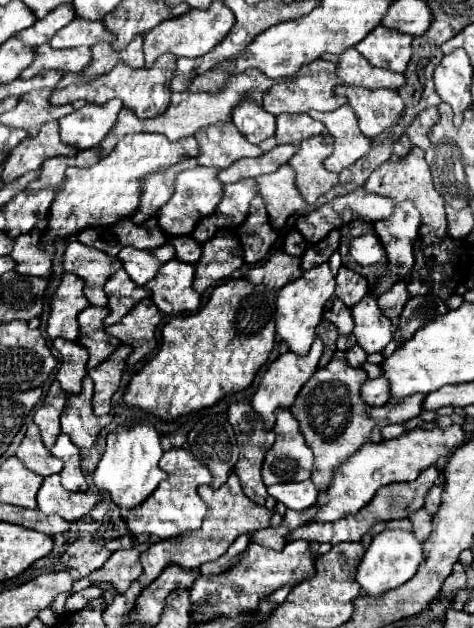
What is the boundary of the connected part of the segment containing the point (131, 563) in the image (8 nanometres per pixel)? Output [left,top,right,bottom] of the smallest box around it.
[72,548,141,592]

